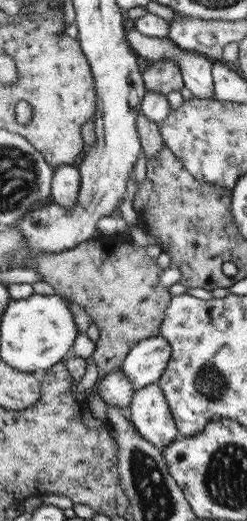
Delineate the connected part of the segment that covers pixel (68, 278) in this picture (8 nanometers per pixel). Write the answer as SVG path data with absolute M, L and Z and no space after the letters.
M97 232L91 239L62 253L36 254L34 263L28 268L41 275L42 281L53 288L55 295L70 298L83 307L89 321L97 327L98 339L94 343L94 351L90 357L95 364L98 379L105 373L119 368L125 354L129 353L137 342L159 335L159 324L171 295L159 284L159 275L163 269L157 266L155 259L145 255L143 247L138 248L135 243L121 241L119 236L103 237Z

